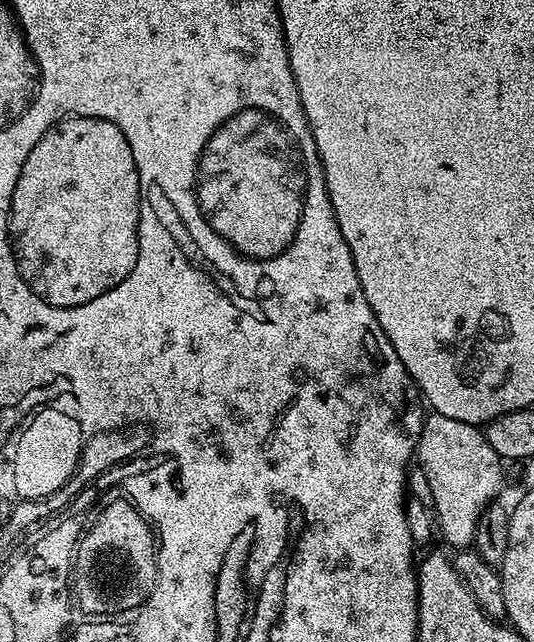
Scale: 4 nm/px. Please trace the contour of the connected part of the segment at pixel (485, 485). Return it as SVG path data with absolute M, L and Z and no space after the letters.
M432 414L424 421L414 460L417 465L420 463L424 471L441 538L452 550L467 549L475 538L480 515L497 499L495 496L500 488L502 459L477 425Z

